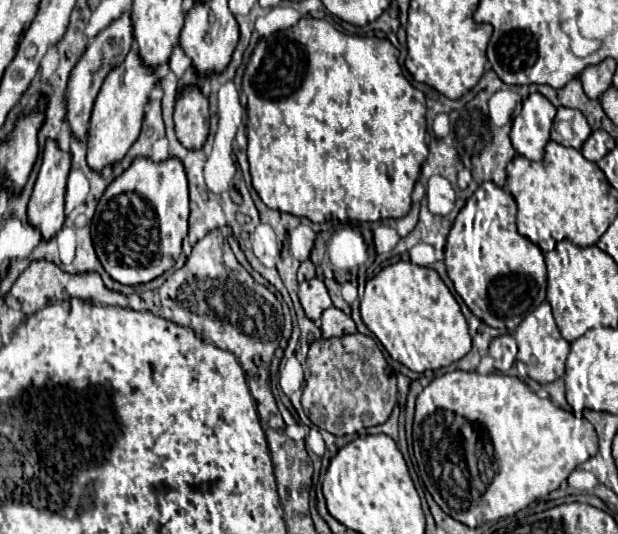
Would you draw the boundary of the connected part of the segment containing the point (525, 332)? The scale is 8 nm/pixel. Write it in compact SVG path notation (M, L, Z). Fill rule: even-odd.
M542 302L532 314L528 314L522 320L522 324L516 328L514 338L518 342L518 360L524 362L518 362L516 355L517 376L521 380L528 379L528 372L530 372L530 378L536 380L538 384L550 384L556 378L564 376L564 362L566 362L566 356L570 352L570 344L562 338L556 322L552 318L552 310L550 310L548 302Z

